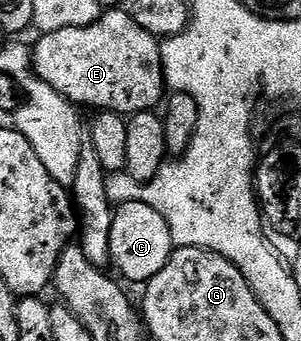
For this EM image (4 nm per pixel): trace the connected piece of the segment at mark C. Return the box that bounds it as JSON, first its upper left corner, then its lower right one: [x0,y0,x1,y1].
[110,203,176,285]

